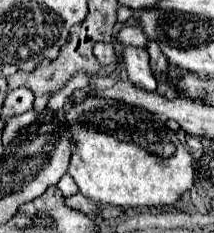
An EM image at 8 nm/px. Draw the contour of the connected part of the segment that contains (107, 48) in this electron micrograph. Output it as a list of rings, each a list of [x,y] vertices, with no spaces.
[[[96,43],[94,45],[94,55],[102,65],[110,65],[110,63],[118,63],[118,57],[112,49],[110,43]]]

